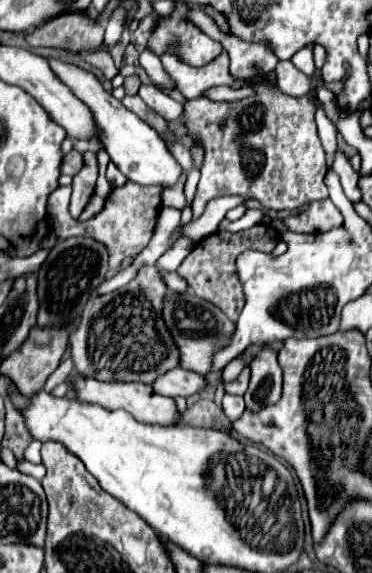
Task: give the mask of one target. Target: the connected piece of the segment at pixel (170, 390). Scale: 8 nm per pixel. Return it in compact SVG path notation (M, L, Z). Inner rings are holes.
M176 367L176 369L170 369L168 373L156 377L152 387L158 395L188 397L188 395L194 395L194 393L202 391L206 387L206 383L204 383L204 375Z

